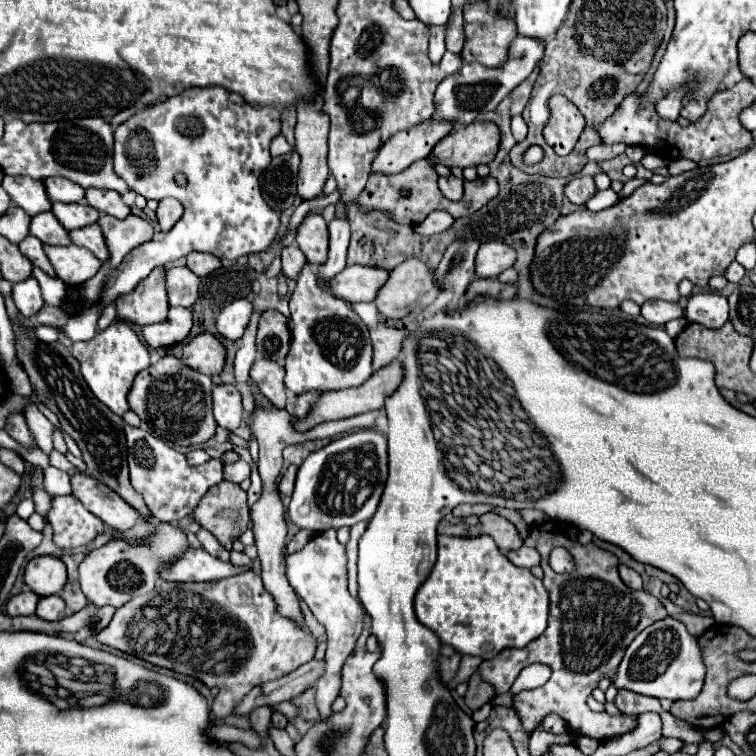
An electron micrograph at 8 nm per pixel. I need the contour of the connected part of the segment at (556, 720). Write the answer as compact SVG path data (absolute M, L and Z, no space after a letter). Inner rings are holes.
M546 716L546 720L544 720L544 728L548 730L548 732L554 732L554 734L562 734L562 732L566 732L568 728L566 728L566 722L560 718L560 716Z

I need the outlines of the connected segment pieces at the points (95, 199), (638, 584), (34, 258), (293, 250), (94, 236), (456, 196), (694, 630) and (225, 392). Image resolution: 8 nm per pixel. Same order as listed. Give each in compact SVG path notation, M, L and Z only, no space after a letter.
M90 188L86 190L84 200L96 208L98 212L110 214L114 218L126 218L130 214L130 208L122 202L122 196L116 190L100 190L100 188Z
M620 564L620 578L622 578L624 584L626 584L628 588L632 588L632 590L640 590L640 588L642 588L642 578L640 578L640 574L638 574L636 570L624 566L624 564Z
M28 234L28 236L18 244L18 248L20 248L20 252L22 252L34 266L42 268L42 270L44 270L46 274L50 274L50 276L56 276L54 270L52 270L52 266L50 266L50 262L48 262L48 258L46 258L46 254L44 254L44 250L42 250L42 242L40 242L36 236Z
M296 244L282 250L282 274L286 278L296 280L298 278L298 272L302 272L304 264L306 264L306 258L304 258L302 250Z
M90 224L86 228L78 228L78 230L68 232L68 234L70 234L72 244L82 246L82 248L88 248L102 262L108 260L108 250L106 250L104 236L102 236L102 230L100 230L98 224Z
M450 176L450 178L440 178L438 180L440 184L440 190L446 198L458 202L462 200L462 192L464 192L464 180L462 178L456 178L456 176Z
M678 614L674 618L682 620L686 624L686 628L690 630L690 634L694 634L694 636L702 636L702 632L706 632L714 624L712 616L700 616L700 614Z
M220 384L212 390L214 396L214 418L218 426L236 430L242 424L242 396L234 384Z

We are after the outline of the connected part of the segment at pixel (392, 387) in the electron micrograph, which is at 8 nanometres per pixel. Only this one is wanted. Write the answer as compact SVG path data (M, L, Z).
M392 362L384 368L380 368L378 372L374 372L364 384L360 384L358 388L344 388L344 390L338 390L338 392L324 392L320 396L320 400L314 404L314 408L310 410L308 418L306 420L296 420L296 428L298 430L310 430L314 428L316 424L320 422L328 422L328 420L340 420L340 418L350 418L350 416L356 416L356 414L362 414L362 412L370 412L370 410L378 410L378 408L384 408L384 400L388 396L392 396L392 392L396 392L400 380L404 376L404 368L402 368L402 362Z

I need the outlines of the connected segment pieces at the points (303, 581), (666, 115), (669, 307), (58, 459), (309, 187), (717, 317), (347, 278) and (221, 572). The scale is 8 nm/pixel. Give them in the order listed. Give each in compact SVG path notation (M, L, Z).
M330 528L322 534L316 534L302 550L286 556L286 576L296 594L308 604L312 614L326 628L328 650L326 650L326 674L316 682L316 704L320 718L330 716L332 702L340 694L340 670L346 662L346 656L354 650L358 636L362 634L362 604L348 592L346 580L346 552L344 544L336 540L336 530Z
M672 92L668 98L664 98L662 102L656 104L656 112L664 118L664 120L676 120L682 108L682 92Z
M648 300L646 304L642 304L642 316L646 322L656 324L656 326L664 326L666 322L680 318L684 314L684 310L676 304L676 302L662 302L662 300Z
M52 450L52 454L50 454L50 464L56 466L56 468L60 468L60 470L64 470L64 472L68 472L68 474L78 472L78 468L74 468L74 466L66 460L66 456L60 454L60 452L56 452L56 450Z
M318 100L316 104L298 104L298 124L296 124L296 152L300 154L302 162L300 162L300 174L298 174L298 196L302 200L312 200L316 196L322 194L324 182L330 176L328 164L326 164L326 154L328 154L328 118L326 114L322 114L320 110L322 100Z
M692 294L686 308L688 322L698 322L706 328L720 328L728 320L728 300L720 294Z
M346 266L338 276L334 276L334 280L330 280L328 286L324 286L324 290L350 304L372 302L386 280L388 272L382 268Z
M188 548L182 558L178 558L170 568L162 570L162 578L172 582L212 582L242 574L246 570L250 570L250 566L234 566L232 562L222 562L210 556L204 548Z

